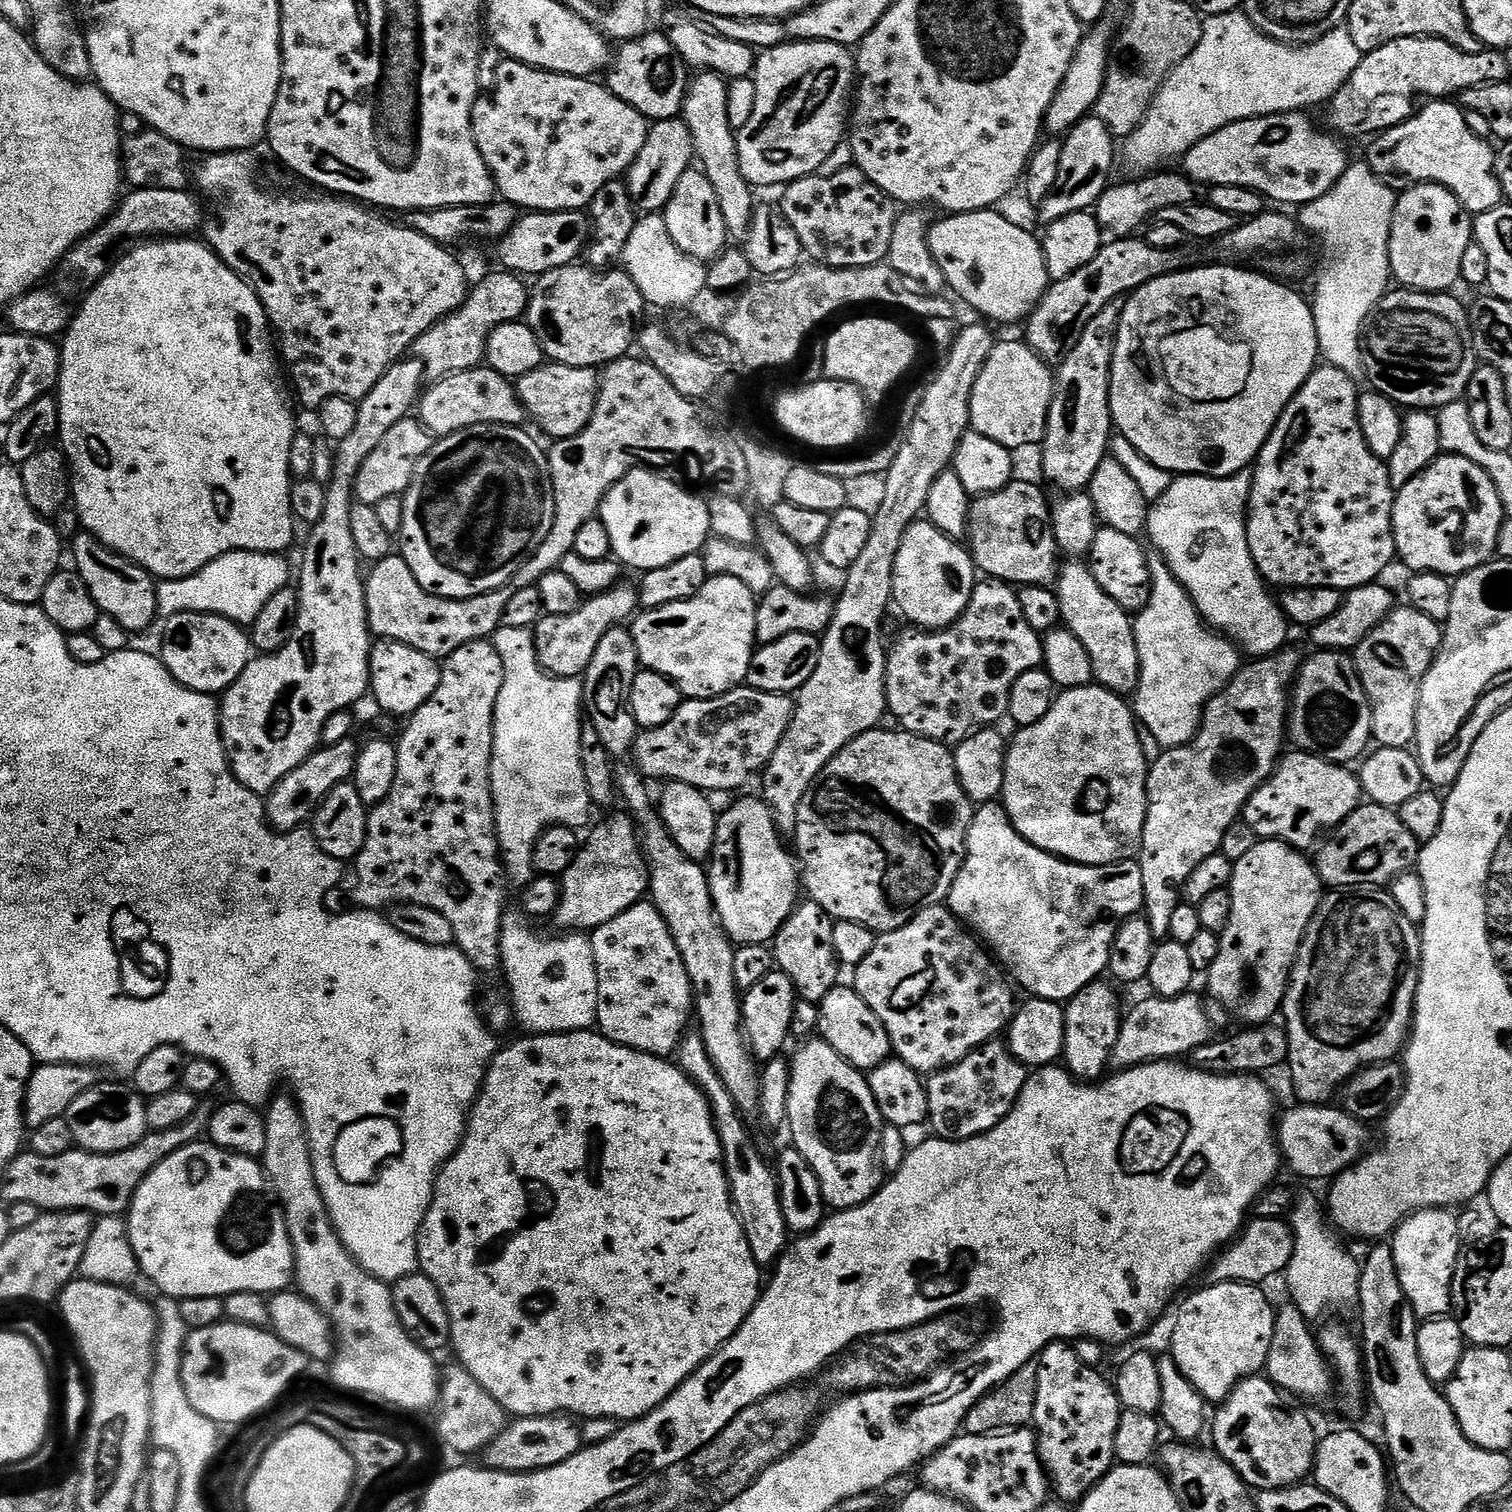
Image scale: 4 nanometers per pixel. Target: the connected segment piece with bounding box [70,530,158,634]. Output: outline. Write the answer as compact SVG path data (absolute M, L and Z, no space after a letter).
M81 530L72 541L72 560L74 571L80 575L82 582L90 590L90 598L99 606L101 612L110 614L130 634L144 632L155 620L158 620L156 611L157 581L144 568L139 568L125 556L106 547L98 538L94 538L86 531Z

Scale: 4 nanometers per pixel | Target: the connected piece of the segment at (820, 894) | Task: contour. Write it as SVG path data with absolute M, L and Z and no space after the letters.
M903 730L863 732L862 735L847 744L823 768L818 774L818 778L810 786L810 790L806 790L806 794L798 806L794 852L798 857L799 867L802 869L803 891L806 893L807 899L818 902L818 906L822 906L822 910L826 910L826 914L830 914L835 921L858 922L877 934L898 930L902 926L906 926L906 922L913 920L923 908L934 908L947 901L948 891L952 889L954 878L959 874L960 867L964 864L973 811L972 799L968 797L966 790L962 790L962 782L958 778L958 770L956 769L956 758L950 751L949 745L939 744L933 740L916 736L913 732Z

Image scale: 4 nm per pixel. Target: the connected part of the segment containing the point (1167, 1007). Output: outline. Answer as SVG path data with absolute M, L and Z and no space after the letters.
M1155 994L1149 995L1149 1000L1140 1000L1132 1009L1127 1009L1121 1019L1118 1030L1118 1040L1114 1045L1111 1056L1111 1067L1116 1070L1133 1068L1135 1064L1146 1064L1150 1060L1176 1060L1187 1057L1195 1048L1209 1043L1213 1039L1212 1020L1204 1009L1204 1004L1193 994L1166 998Z

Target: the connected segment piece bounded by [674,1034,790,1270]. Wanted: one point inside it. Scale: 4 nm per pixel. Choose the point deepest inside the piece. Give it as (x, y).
(752, 1182)

